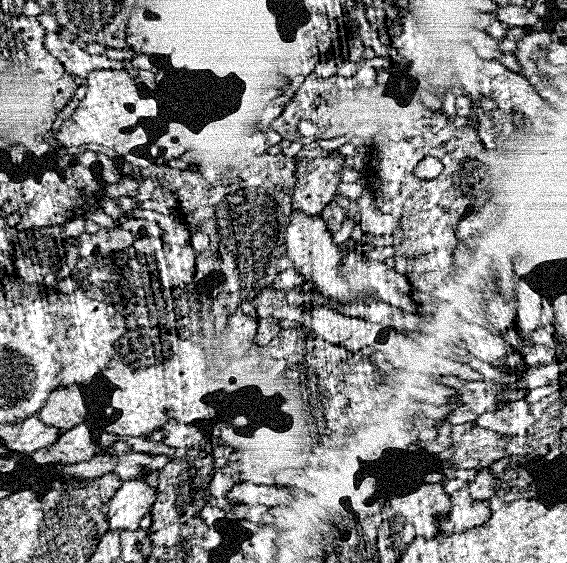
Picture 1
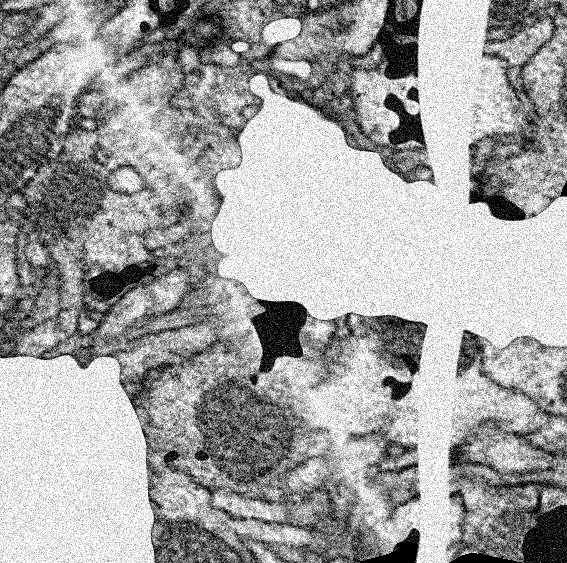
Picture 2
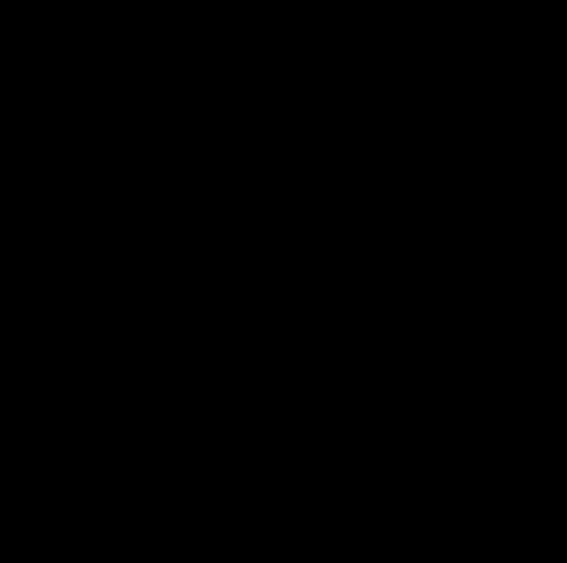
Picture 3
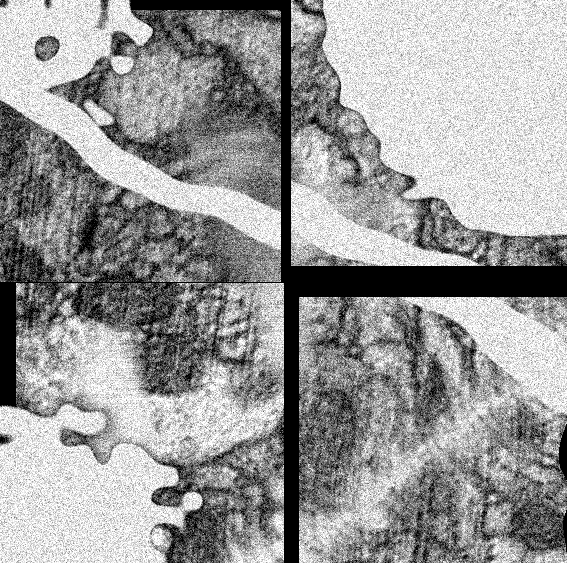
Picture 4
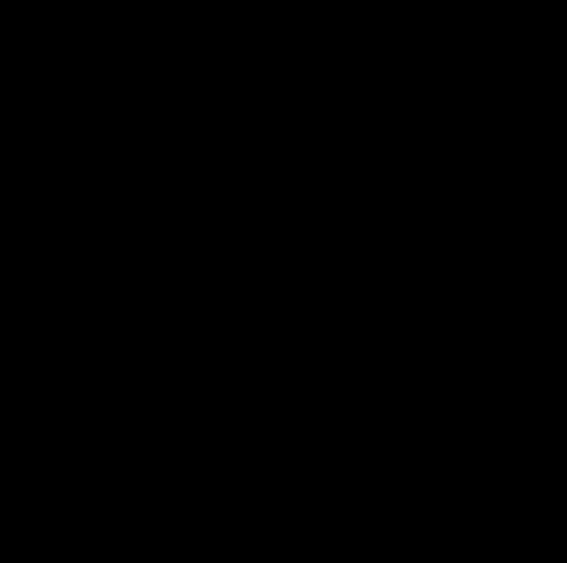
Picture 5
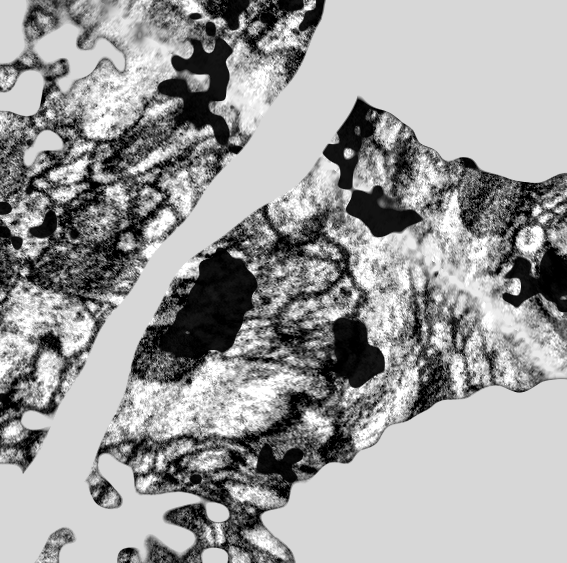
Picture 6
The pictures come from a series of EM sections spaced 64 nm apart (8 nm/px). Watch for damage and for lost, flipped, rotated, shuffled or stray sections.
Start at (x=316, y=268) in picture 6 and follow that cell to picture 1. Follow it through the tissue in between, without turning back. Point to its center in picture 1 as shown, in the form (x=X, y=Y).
(x=242, y=198)

